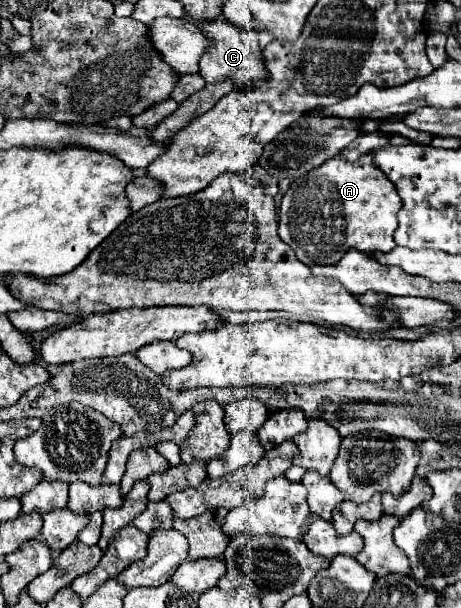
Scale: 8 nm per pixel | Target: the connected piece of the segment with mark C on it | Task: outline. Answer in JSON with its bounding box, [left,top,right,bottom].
[195,18,267,86]

